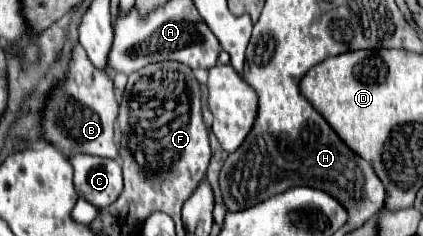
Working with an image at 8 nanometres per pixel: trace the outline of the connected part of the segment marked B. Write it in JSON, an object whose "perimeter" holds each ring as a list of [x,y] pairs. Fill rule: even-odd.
{"perimeter":[[[79,45],[73,51],[73,63],[67,81],[53,91],[51,101],[43,111],[45,139],[49,139],[55,147],[59,147],[59,151],[63,151],[63,155],[67,157],[75,153],[87,153],[117,159],[119,147],[113,141],[117,115],[119,115],[119,101],[115,99],[111,77],[103,75],[101,71],[95,71],[83,47]]]}

